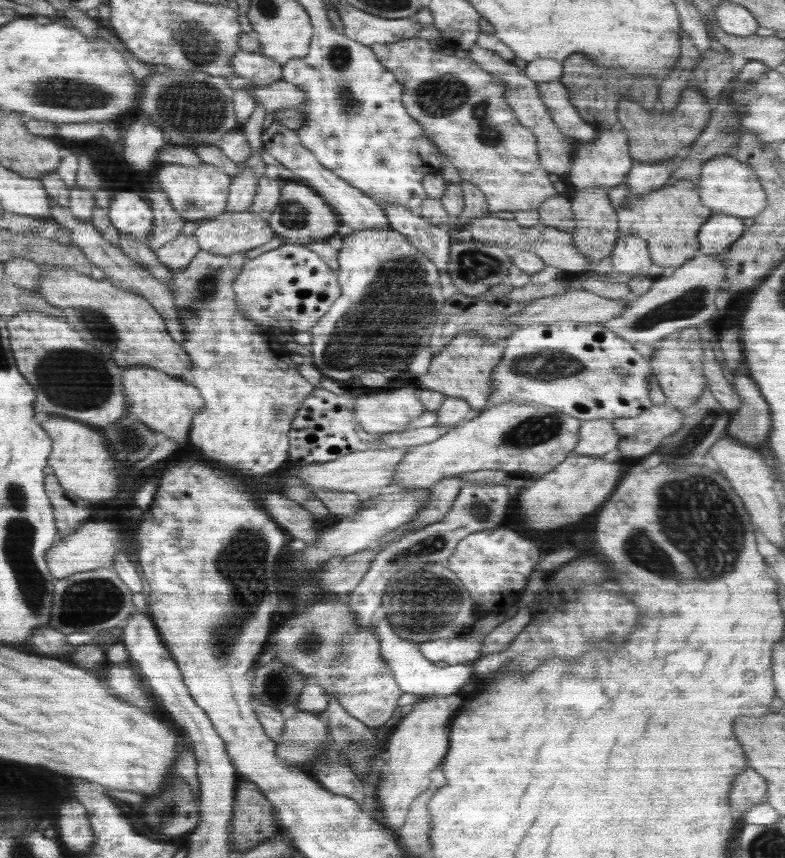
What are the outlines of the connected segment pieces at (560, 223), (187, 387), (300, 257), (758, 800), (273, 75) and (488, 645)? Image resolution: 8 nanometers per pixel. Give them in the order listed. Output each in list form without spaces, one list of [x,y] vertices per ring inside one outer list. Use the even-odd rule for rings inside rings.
[[[554,195],[544,200],[537,209],[540,214],[540,225],[558,228],[569,233],[576,228],[569,195]]]
[[[150,366],[124,368],[125,394],[130,400],[130,412],[135,419],[146,424],[150,430],[164,434],[166,439],[176,442],[180,448],[188,446],[191,422],[205,408],[205,401],[196,387],[182,378],[168,376]]]
[[[282,244],[260,254],[257,258],[246,260],[232,284],[235,295],[233,300],[237,308],[242,310],[243,318],[250,320],[254,325],[279,328],[284,333],[293,335],[298,332],[309,332],[341,296],[337,274],[338,272],[331,270],[314,250],[310,250],[309,245]]]
[[[748,768],[734,780],[732,792],[730,792],[731,806],[739,811],[738,816],[743,817],[746,811],[750,811],[754,806],[766,803],[767,784],[766,779],[757,774],[753,769]]]
[[[238,49],[231,57],[232,70],[257,85],[268,85],[282,79],[282,66],[270,61],[258,52]]]
[[[522,606],[518,608],[518,612],[510,619],[506,619],[503,623],[495,627],[490,633],[485,634],[482,641],[482,656],[490,656],[490,654],[498,654],[504,648],[510,646],[510,642],[526,628],[526,624],[530,622],[533,608],[530,606]]]

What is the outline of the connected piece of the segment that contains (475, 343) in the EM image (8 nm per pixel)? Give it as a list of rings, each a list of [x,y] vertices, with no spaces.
[[[475,333],[458,334],[436,354],[430,362],[428,372],[418,378],[420,388],[438,392],[445,398],[463,399],[476,413],[489,404],[490,396],[495,390],[492,380],[494,368],[502,360],[503,350],[495,347],[490,340]]]

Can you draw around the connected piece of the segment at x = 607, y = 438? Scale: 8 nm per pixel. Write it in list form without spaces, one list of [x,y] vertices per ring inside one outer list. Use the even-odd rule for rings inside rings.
[[[610,419],[582,421],[579,436],[580,439],[572,453],[580,456],[598,456],[598,458],[614,456],[620,441],[620,436]]]

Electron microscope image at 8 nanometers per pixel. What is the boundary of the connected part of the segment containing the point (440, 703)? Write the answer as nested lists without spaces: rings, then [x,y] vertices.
[[[458,693],[423,697],[420,702],[414,703],[414,710],[403,716],[391,729],[384,755],[390,773],[374,796],[378,803],[376,818],[382,826],[396,832],[405,823],[411,805],[428,789],[430,773],[441,764],[449,752],[450,722],[456,717],[454,712],[459,712],[464,702],[466,700]]]

